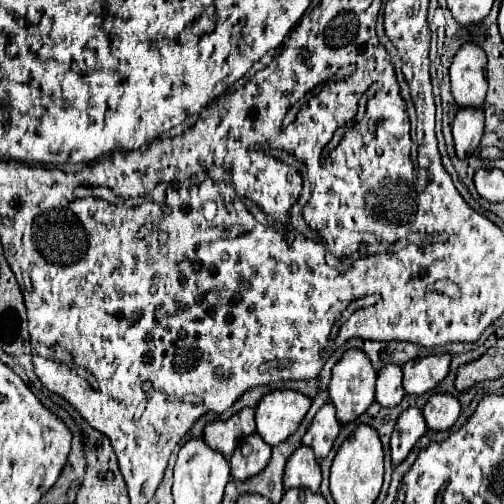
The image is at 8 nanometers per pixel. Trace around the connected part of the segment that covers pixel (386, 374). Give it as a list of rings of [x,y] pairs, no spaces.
[[[387,365],[377,373],[377,393],[375,399],[383,407],[395,407],[401,403],[405,391],[401,385],[403,373],[399,365]]]

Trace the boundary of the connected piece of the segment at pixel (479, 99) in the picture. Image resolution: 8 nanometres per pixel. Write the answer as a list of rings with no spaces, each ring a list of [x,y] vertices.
[[[465,43],[451,61],[451,93],[459,107],[481,107],[489,87],[485,75],[485,51]]]

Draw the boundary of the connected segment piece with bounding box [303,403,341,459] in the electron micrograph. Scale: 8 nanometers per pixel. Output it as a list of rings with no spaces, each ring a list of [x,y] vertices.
[[[325,403],[313,417],[307,433],[303,435],[303,445],[311,447],[317,459],[323,459],[331,451],[333,441],[339,435],[339,429],[341,429],[341,425],[335,419],[333,403]]]

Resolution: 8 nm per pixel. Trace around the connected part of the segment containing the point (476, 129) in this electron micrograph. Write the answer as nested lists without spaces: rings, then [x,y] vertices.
[[[461,109],[453,121],[453,139],[457,157],[465,159],[475,153],[483,135],[483,109]]]

